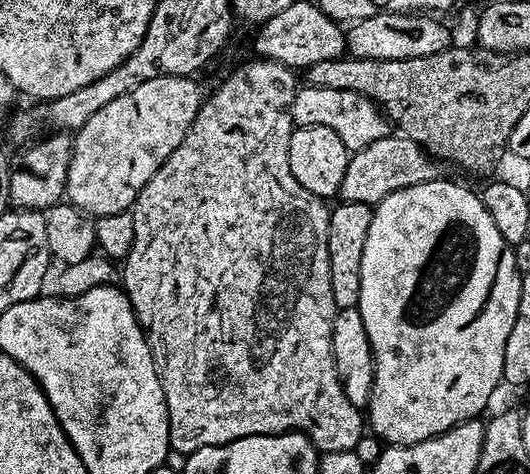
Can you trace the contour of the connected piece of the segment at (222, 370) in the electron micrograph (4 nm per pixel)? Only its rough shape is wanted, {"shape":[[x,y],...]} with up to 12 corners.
{"shape":[[244,62],[121,266],[170,448],[357,450],[296,73]]}

